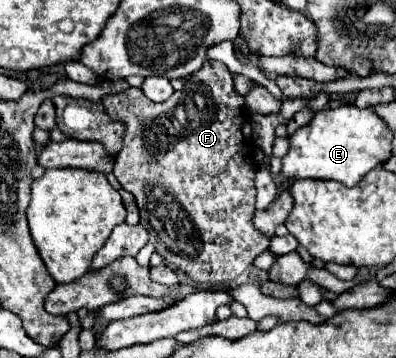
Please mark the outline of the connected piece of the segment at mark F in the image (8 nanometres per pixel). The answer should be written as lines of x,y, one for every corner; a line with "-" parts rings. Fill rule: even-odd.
211,58
189,78
183,90
175,91
165,102
152,102
139,88
103,98
105,112
113,120
123,120
127,126
113,174
123,190
135,196
141,216
139,224
149,232
149,242
171,266
183,270
197,286
235,280
253,264
253,258
269,246
269,238
251,224
255,214
255,144
251,120
241,114
243,104
245,98
235,92
227,66

